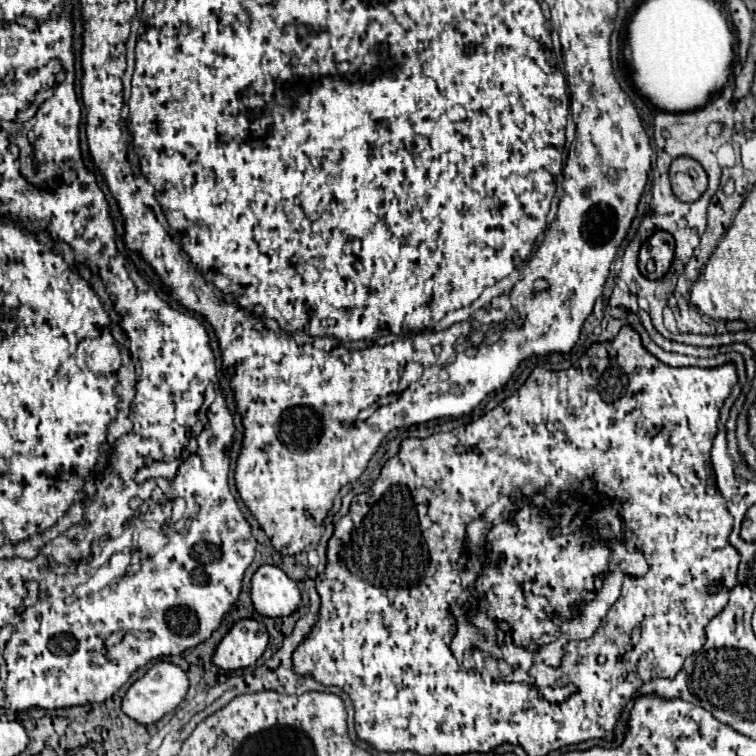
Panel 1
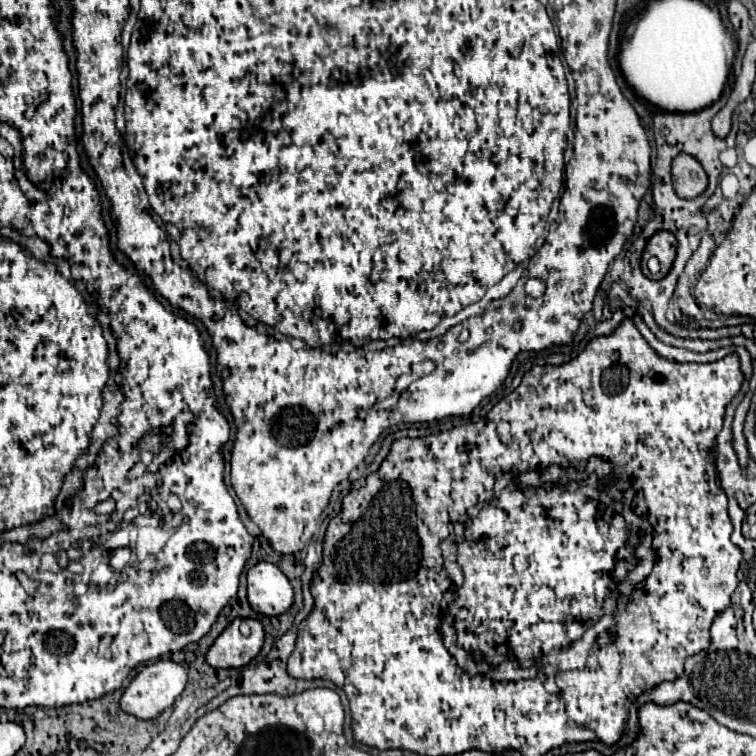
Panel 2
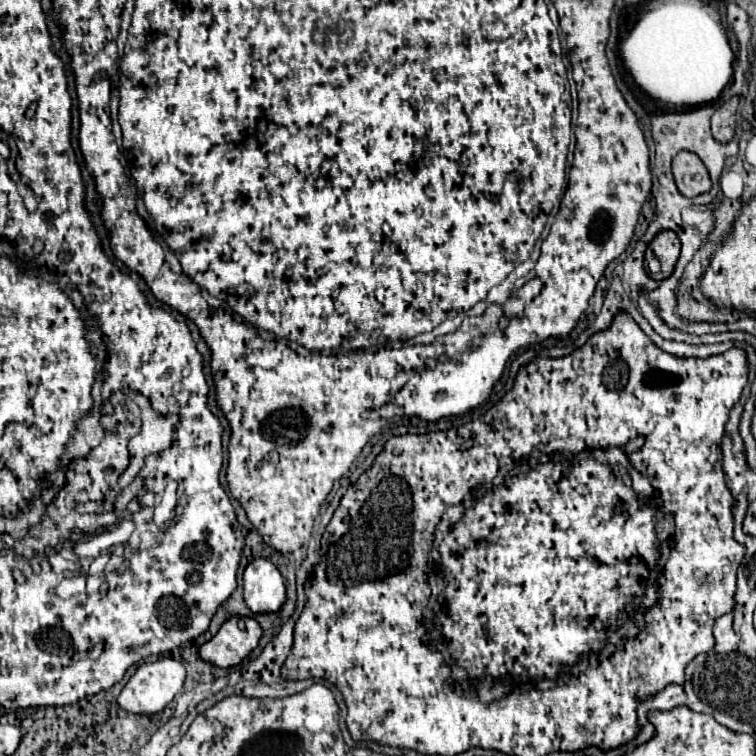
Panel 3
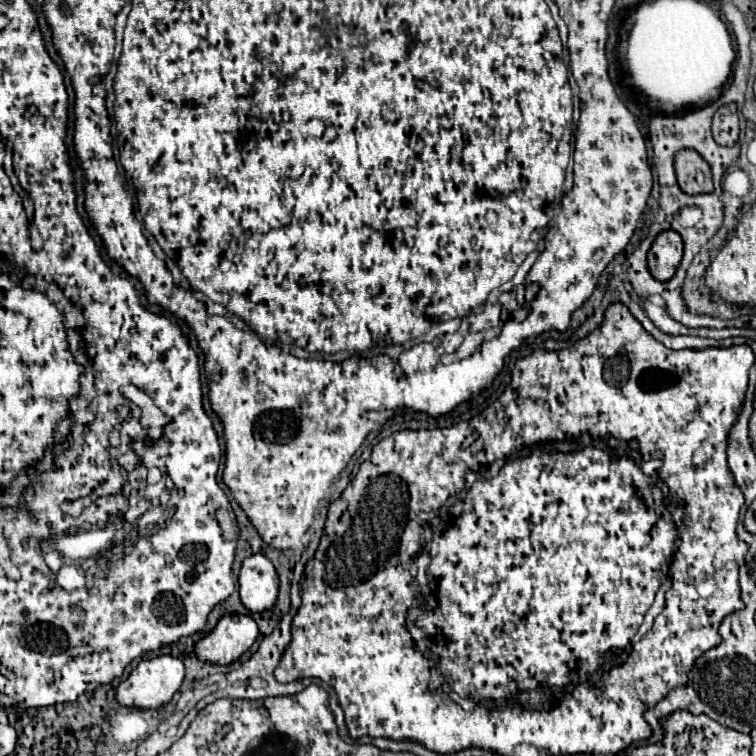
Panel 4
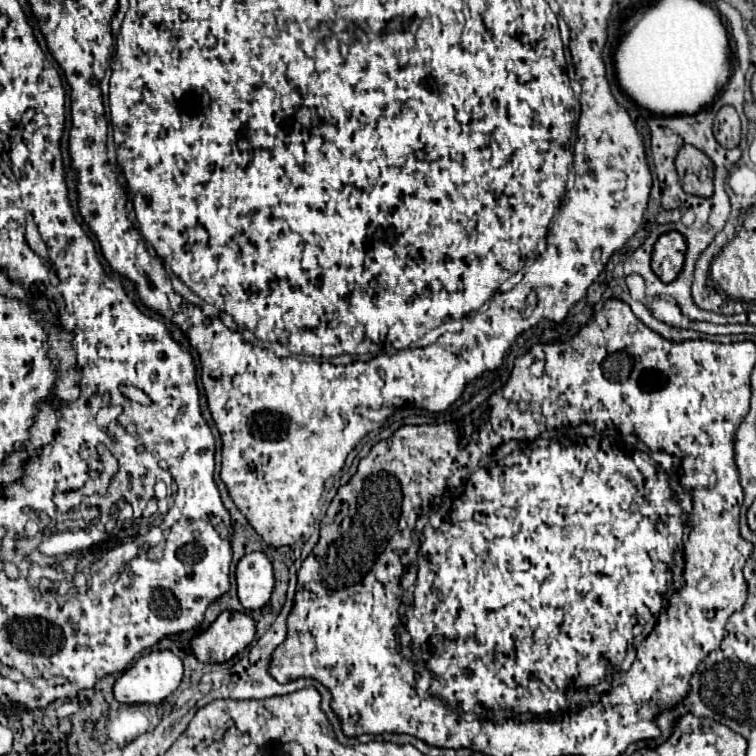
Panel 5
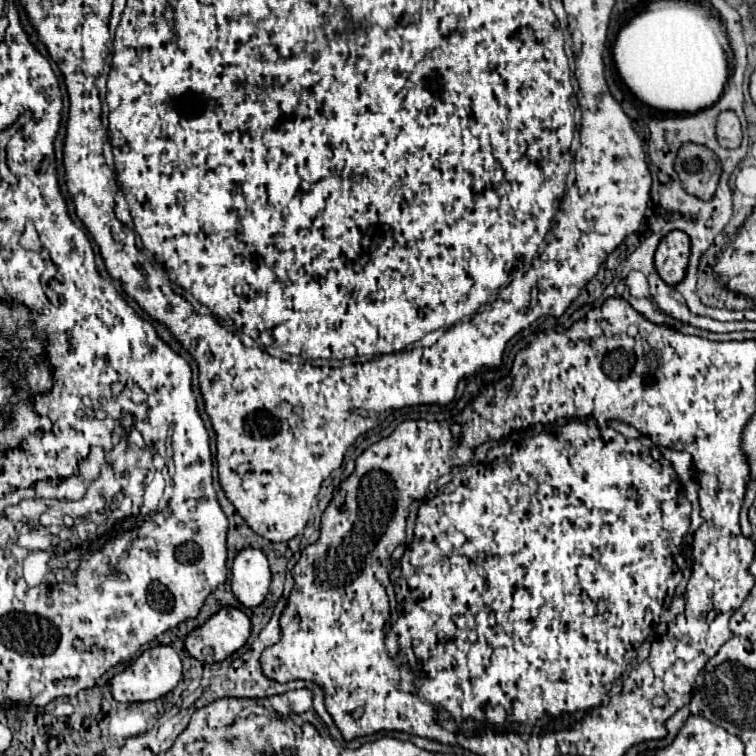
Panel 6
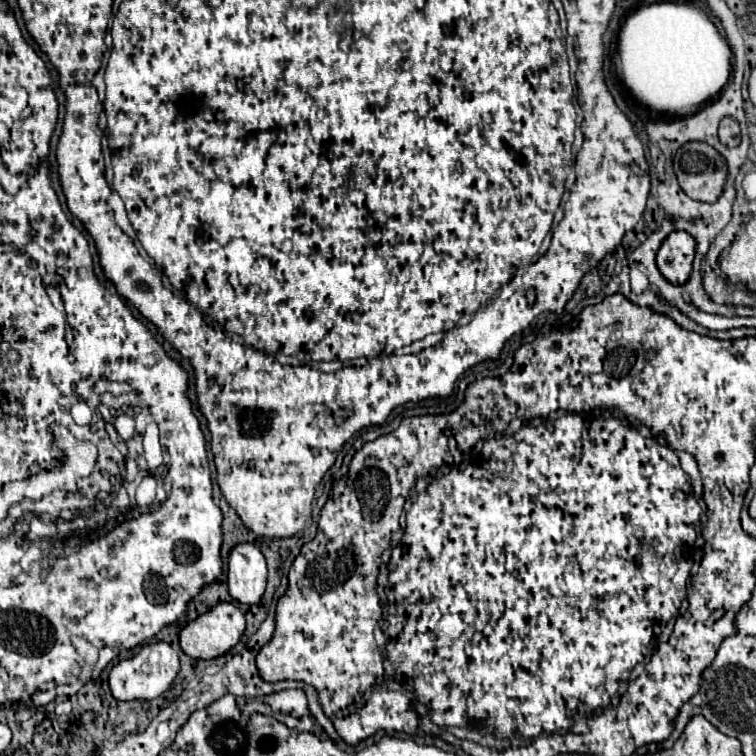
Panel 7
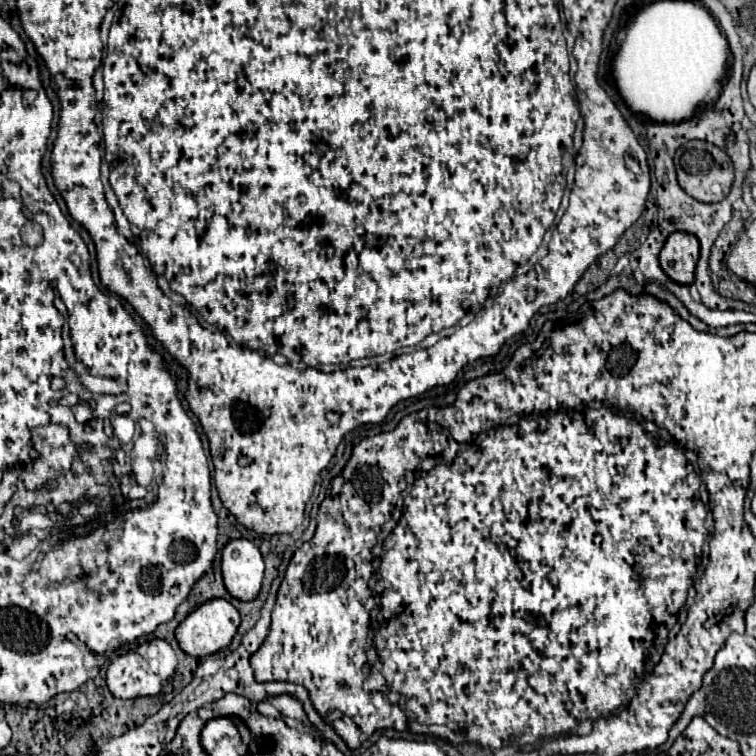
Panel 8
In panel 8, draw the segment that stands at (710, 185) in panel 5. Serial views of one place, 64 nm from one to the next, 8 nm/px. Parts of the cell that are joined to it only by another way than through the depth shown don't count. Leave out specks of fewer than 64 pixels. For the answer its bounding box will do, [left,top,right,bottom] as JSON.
[674,140,734,202]

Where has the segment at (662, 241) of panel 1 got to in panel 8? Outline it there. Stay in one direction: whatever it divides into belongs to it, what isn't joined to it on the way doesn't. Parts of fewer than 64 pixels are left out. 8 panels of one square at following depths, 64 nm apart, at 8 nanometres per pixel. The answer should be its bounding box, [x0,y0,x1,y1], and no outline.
[660,232,700,284]

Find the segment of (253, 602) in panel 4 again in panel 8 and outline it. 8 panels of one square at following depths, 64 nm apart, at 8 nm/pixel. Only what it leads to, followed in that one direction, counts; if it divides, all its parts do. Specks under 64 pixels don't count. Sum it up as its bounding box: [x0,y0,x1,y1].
[222,538,264,600]

